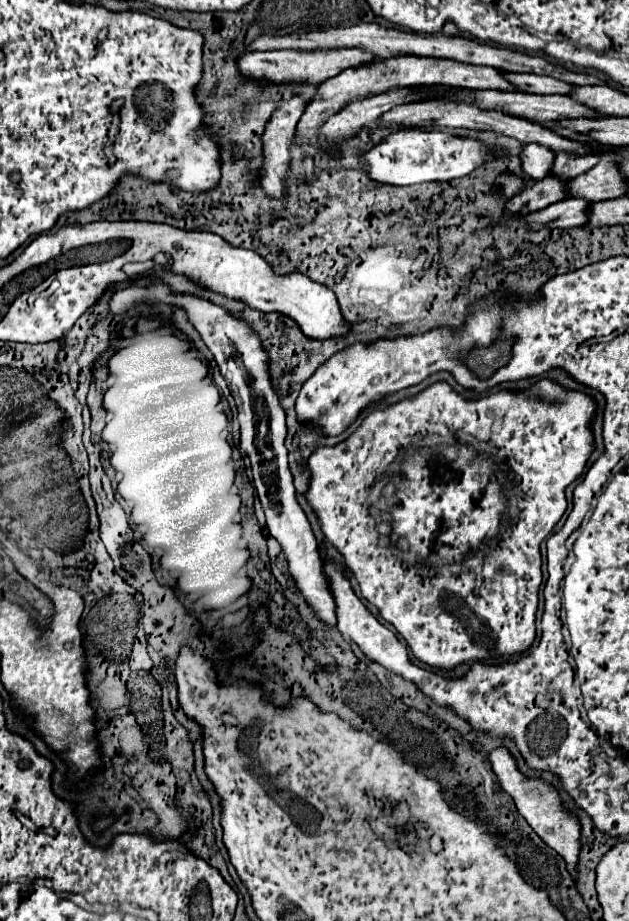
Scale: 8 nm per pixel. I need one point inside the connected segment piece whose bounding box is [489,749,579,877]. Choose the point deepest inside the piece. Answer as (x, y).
(538, 802)

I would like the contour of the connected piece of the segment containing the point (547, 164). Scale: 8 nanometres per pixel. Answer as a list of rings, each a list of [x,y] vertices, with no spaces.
[[[527,145],[523,151],[521,151],[521,167],[523,171],[533,177],[533,179],[543,179],[549,175],[549,169],[553,165],[553,151],[543,147],[543,145]]]

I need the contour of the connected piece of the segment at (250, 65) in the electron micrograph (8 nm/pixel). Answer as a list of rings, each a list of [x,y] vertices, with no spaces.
[[[331,49],[331,51],[311,51],[311,53],[305,53],[305,51],[267,51],[267,53],[251,51],[239,59],[239,69],[243,75],[249,75],[253,79],[269,79],[273,83],[295,81],[295,83],[319,85],[325,79],[339,75],[347,67],[357,67],[361,63],[369,63],[371,59],[373,59],[373,55],[369,51],[361,51],[361,49]]]

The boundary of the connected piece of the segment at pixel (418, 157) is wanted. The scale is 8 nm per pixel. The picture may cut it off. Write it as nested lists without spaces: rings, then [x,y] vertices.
[[[401,129],[389,135],[387,139],[383,139],[369,153],[365,153],[365,161],[369,165],[367,169],[369,177],[379,183],[391,183],[391,185],[451,181],[469,175],[485,159],[487,159],[487,149],[475,139],[463,139],[451,133],[435,133],[421,129]]]

